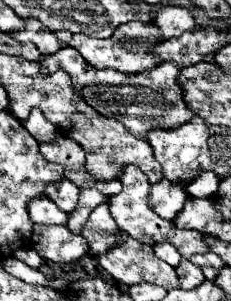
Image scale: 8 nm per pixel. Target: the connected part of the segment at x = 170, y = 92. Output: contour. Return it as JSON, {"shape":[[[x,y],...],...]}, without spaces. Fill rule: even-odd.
{"shape":[[[71,47],[61,49],[61,53],[43,55],[39,59],[39,65],[41,65],[41,73],[55,73],[59,69],[67,71],[73,79],[73,89],[77,93],[81,93],[81,97],[85,99],[87,105],[91,105],[97,113],[101,113],[105,117],[113,117],[113,119],[121,121],[125,125],[125,129],[139,139],[145,139],[145,133],[149,133],[149,129],[155,129],[155,127],[173,129],[175,125],[181,125],[193,117],[193,113],[189,113],[189,109],[185,109],[185,101],[181,101],[181,89],[175,83],[177,75],[181,73],[181,69],[177,69],[177,65],[161,63],[153,69],[125,75],[115,69],[91,67],[77,53],[77,49],[71,49]]]}

